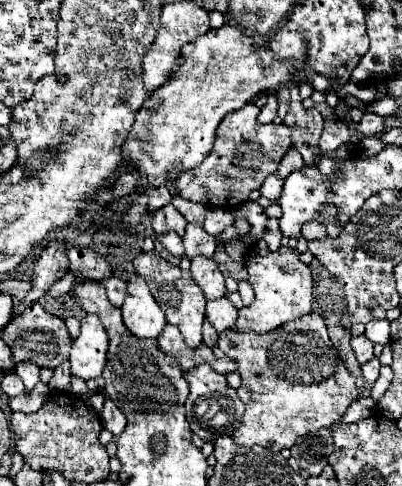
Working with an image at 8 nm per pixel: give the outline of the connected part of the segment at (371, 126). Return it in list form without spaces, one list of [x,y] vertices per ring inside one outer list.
[[[366,112],[362,116],[362,120],[356,124],[356,130],[362,132],[364,136],[380,136],[382,130],[384,130],[384,118]]]

